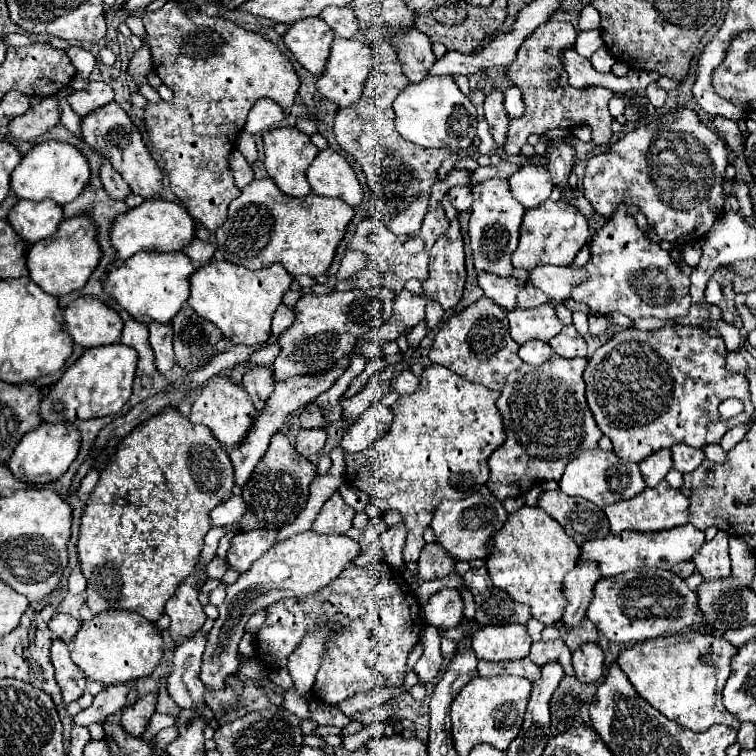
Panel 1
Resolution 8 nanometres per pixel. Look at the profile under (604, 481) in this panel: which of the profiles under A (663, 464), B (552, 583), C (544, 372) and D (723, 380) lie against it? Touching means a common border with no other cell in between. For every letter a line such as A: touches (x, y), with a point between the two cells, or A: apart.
A: touches (641, 475)
B: apart
C: touches (573, 459)
D: touches (624, 459)

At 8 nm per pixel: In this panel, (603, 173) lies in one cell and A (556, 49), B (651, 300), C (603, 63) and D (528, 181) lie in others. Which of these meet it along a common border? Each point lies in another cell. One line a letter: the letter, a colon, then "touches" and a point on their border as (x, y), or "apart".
A: touches (605, 147)
B: touches (616, 207)
C: apart
D: apart

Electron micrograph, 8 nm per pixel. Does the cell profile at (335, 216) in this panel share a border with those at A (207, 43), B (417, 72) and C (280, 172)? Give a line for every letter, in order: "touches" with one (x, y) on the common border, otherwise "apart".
A: touches (227, 210)
B: apart
C: touches (284, 192)

